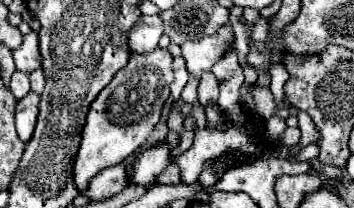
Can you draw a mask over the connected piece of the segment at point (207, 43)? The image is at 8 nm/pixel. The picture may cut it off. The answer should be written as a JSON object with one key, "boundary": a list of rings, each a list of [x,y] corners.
{"boundary":[[[230,25],[218,29],[218,33],[208,35],[200,41],[186,41],[181,45],[182,57],[186,61],[188,73],[200,77],[206,71],[212,71],[212,65],[218,63],[234,45],[234,31]]]}

